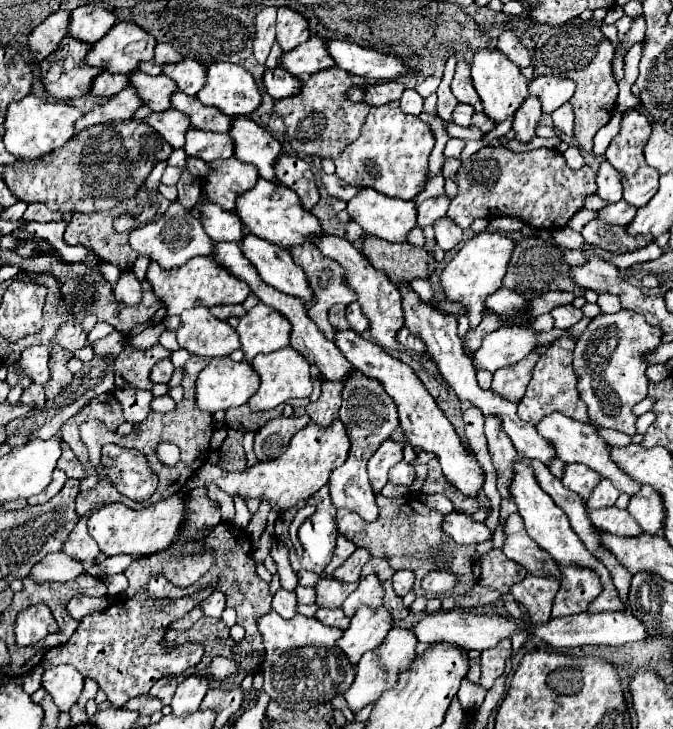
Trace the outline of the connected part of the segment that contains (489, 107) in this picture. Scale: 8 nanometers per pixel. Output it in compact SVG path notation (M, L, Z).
M480 48L474 52L472 58L472 80L474 88L482 98L484 112L494 118L496 122L502 122L506 118L514 116L514 110L522 104L522 100L528 96L528 80L520 72L520 68L498 48Z

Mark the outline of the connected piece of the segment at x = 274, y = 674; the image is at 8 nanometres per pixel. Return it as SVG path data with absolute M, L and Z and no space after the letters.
M274 610L258 620L258 628L266 648L266 660L262 664L264 690L284 710L310 710L316 704L330 702L336 694L344 694L354 682L354 666L336 646L336 640L342 636L340 628L324 626L316 618L300 614L284 620Z

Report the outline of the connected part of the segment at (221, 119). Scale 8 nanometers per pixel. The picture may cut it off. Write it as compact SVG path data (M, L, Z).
M176 92L172 98L172 108L190 116L192 126L206 132L228 132L232 126L232 116L222 114L214 106L204 106L194 96L186 96L184 92Z

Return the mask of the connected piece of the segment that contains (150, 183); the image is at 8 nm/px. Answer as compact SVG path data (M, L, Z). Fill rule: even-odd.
M158 162L155 165L145 181L145 186L148 189L158 191L158 185L161 183L161 177L167 165L167 162Z

